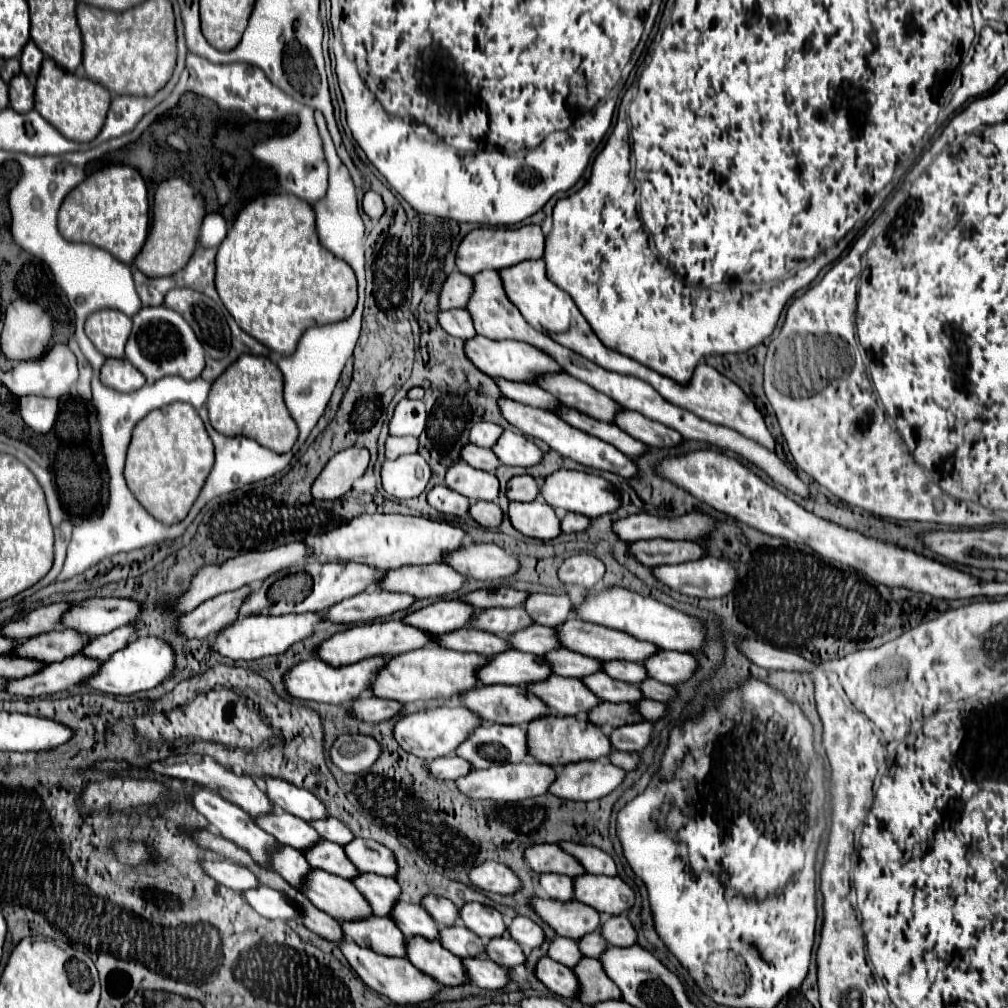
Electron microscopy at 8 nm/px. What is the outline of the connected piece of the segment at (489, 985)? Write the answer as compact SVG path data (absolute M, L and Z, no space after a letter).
M468 957L462 959L464 971L470 979L470 983L484 987L484 989L502 989L508 983L506 969L490 961L488 957Z

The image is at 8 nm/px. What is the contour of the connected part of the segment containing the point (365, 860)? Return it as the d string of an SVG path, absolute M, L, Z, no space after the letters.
M354 839L344 845L346 855L360 873L378 873L394 877L396 859L390 849L370 839Z

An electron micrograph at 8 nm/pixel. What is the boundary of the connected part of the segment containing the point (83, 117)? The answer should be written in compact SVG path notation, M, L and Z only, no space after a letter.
M44 57L36 79L34 109L50 125L54 125L66 139L78 143L92 141L102 129L108 107L110 107L110 91L106 87L90 81L88 77L78 77L76 73L62 69L58 63L54 63L54 59Z

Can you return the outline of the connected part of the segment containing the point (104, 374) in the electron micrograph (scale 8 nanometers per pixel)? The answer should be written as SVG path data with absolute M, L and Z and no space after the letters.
M126 357L106 359L100 371L100 381L112 389L118 389L120 393L136 391L146 383L144 375Z

